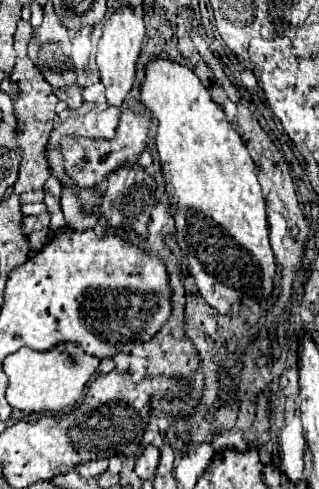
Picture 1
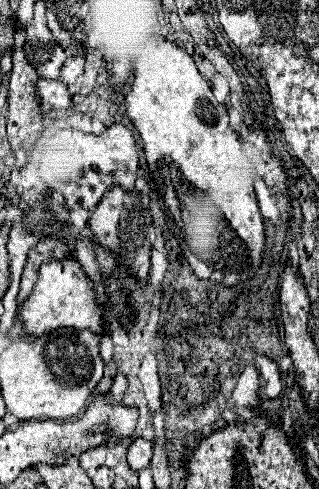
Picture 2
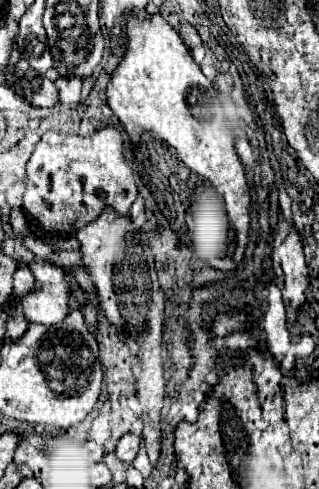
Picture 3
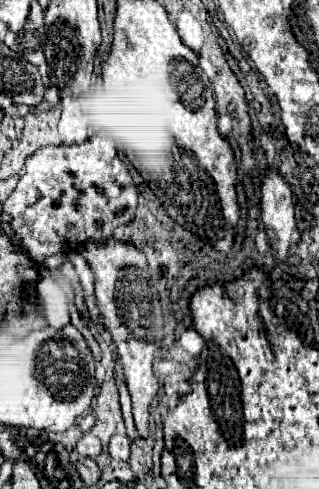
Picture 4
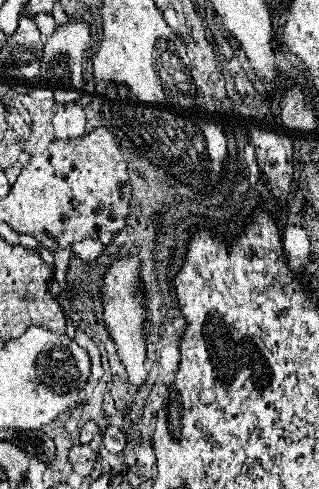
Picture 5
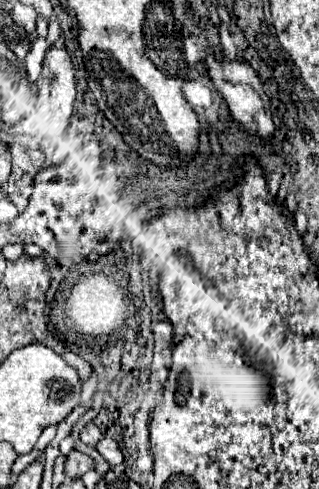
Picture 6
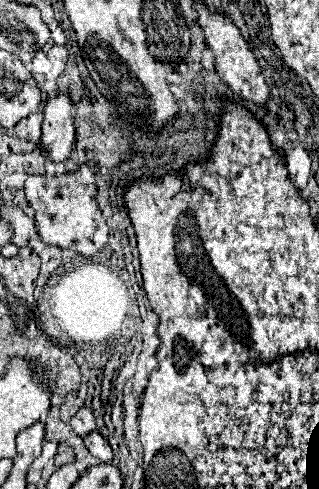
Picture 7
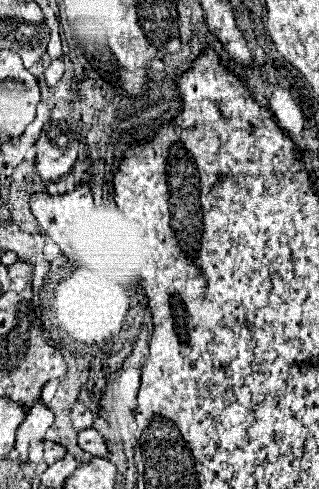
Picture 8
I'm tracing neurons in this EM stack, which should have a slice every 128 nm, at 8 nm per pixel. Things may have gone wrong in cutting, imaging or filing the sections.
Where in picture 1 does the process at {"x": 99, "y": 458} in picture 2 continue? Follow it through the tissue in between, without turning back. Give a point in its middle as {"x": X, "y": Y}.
{"x": 92, "y": 469}

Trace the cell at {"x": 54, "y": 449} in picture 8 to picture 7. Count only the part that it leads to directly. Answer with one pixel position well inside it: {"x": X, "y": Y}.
{"x": 65, "y": 456}

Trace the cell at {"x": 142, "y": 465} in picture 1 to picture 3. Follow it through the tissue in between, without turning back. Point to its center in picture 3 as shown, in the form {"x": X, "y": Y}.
{"x": 127, "y": 450}

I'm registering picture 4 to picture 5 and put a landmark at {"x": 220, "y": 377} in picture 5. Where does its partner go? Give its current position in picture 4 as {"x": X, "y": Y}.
{"x": 219, "y": 385}

